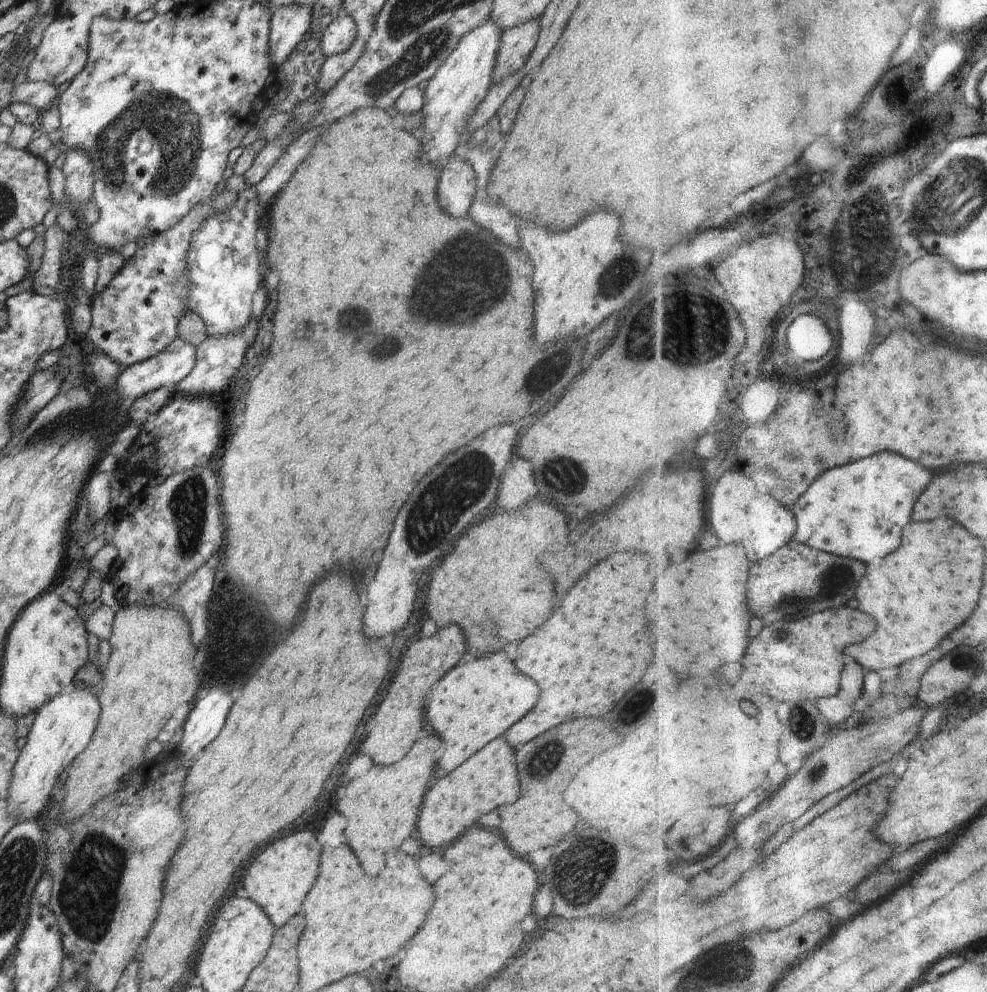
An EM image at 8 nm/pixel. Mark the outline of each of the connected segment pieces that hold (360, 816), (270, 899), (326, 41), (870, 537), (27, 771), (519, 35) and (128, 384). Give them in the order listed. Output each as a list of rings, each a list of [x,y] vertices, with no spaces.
[[[438,736],[422,737],[417,739],[402,760],[391,765],[373,764],[366,776],[358,777],[356,782],[352,780],[346,786],[346,796],[340,800],[338,810],[348,818],[344,834],[356,854],[362,852],[364,846],[380,852],[400,848],[400,844],[412,834],[424,795],[431,786],[444,749],[445,746]]]
[[[304,829],[276,840],[252,858],[242,880],[248,898],[263,908],[276,928],[284,926],[293,916],[300,914],[304,899],[316,882],[322,850],[316,834],[312,830]]]
[[[347,14],[338,16],[326,27],[321,40],[322,52],[334,56],[346,52],[357,37],[357,24]]]
[[[880,452],[866,460],[826,472],[796,504],[800,516],[800,540],[832,554],[872,564],[880,556],[896,552],[904,542],[904,528],[914,516],[914,506],[934,474],[920,462],[894,452]]]
[[[74,684],[69,690],[64,690],[64,692],[44,703],[37,710],[35,720],[27,735],[26,745],[20,750],[15,762],[8,789],[7,809],[9,813],[15,815],[15,825],[19,825],[29,819],[36,820],[36,816],[42,814],[42,810],[48,804],[48,799],[53,792],[58,776],[64,772],[64,768],[68,764],[87,749],[94,734],[100,711],[99,700],[92,694],[91,690],[81,689]]]
[[[532,19],[501,34],[491,84],[497,85],[504,78],[520,71],[526,64],[539,37],[539,20]]]
[[[177,337],[174,339],[174,342],[171,342],[165,350],[156,357],[126,367],[125,370],[119,374],[116,383],[117,394],[120,396],[124,405],[129,405],[141,396],[147,395],[149,392],[158,390],[166,385],[175,385],[181,380],[184,380],[195,367],[196,349],[197,347]]]

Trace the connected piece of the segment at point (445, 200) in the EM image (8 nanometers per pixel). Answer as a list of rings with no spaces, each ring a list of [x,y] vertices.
[[[454,157],[440,170],[438,204],[450,216],[464,218],[474,203],[476,185],[472,165],[466,160]]]

